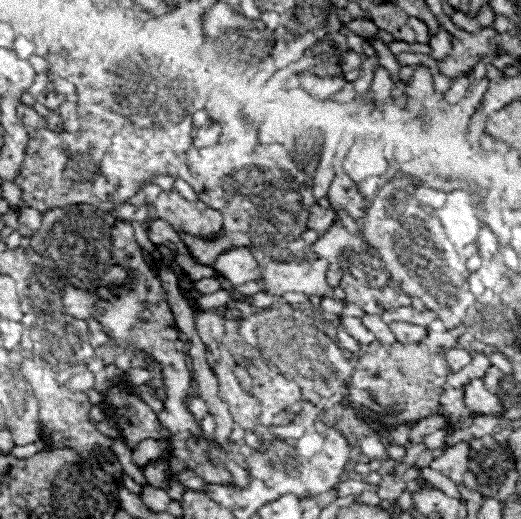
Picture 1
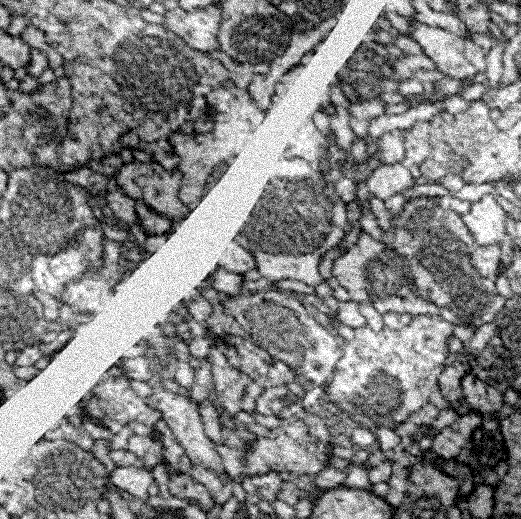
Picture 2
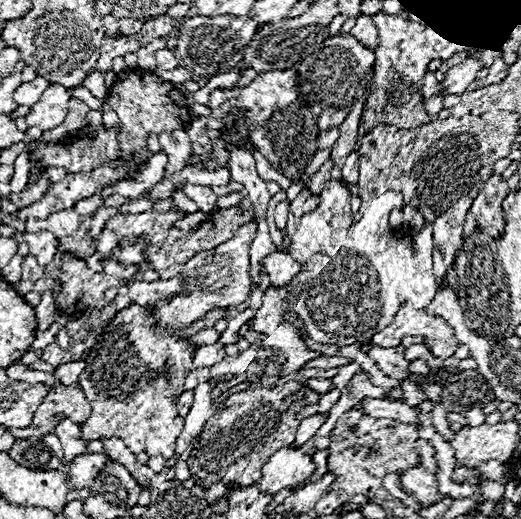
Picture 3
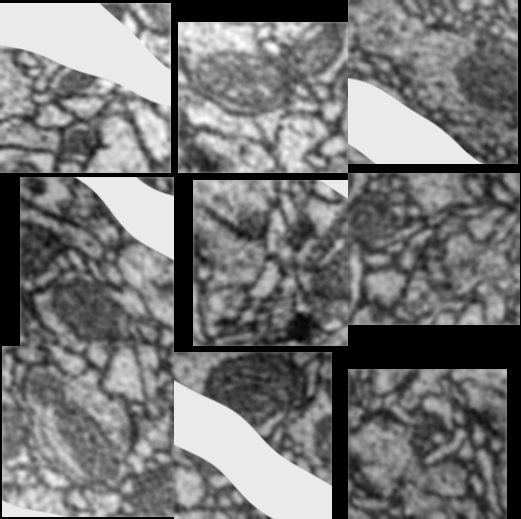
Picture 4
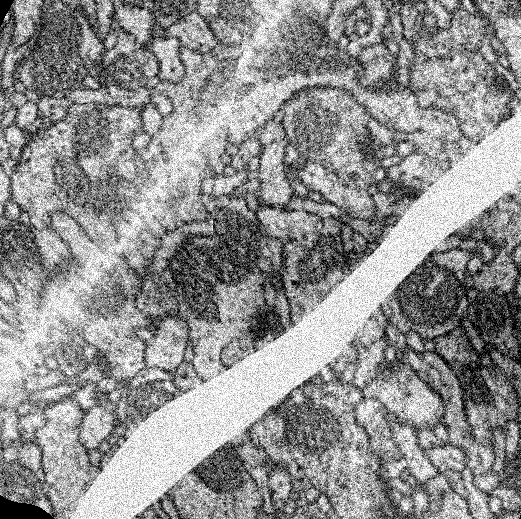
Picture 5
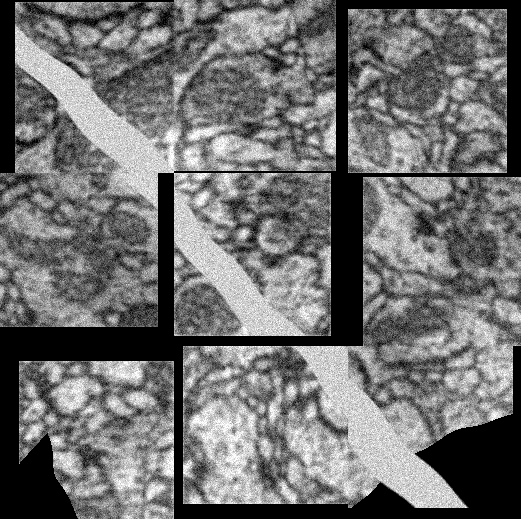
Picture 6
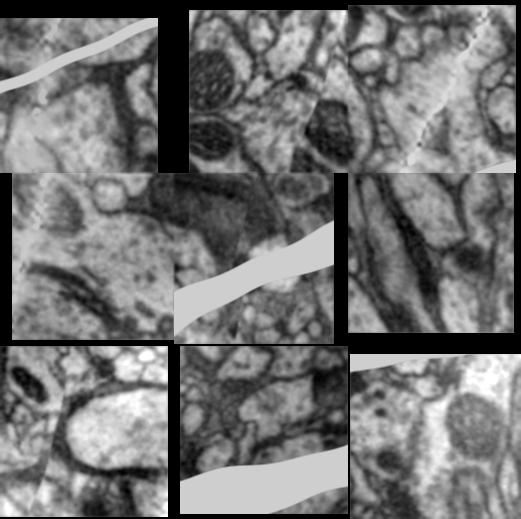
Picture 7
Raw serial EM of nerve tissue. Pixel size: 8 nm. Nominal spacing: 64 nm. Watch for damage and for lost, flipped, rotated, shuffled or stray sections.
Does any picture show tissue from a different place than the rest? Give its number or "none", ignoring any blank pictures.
7

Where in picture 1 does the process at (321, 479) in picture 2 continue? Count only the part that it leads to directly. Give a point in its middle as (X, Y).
(347, 487)

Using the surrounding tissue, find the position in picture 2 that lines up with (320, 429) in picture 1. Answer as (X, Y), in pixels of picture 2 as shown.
(309, 413)

